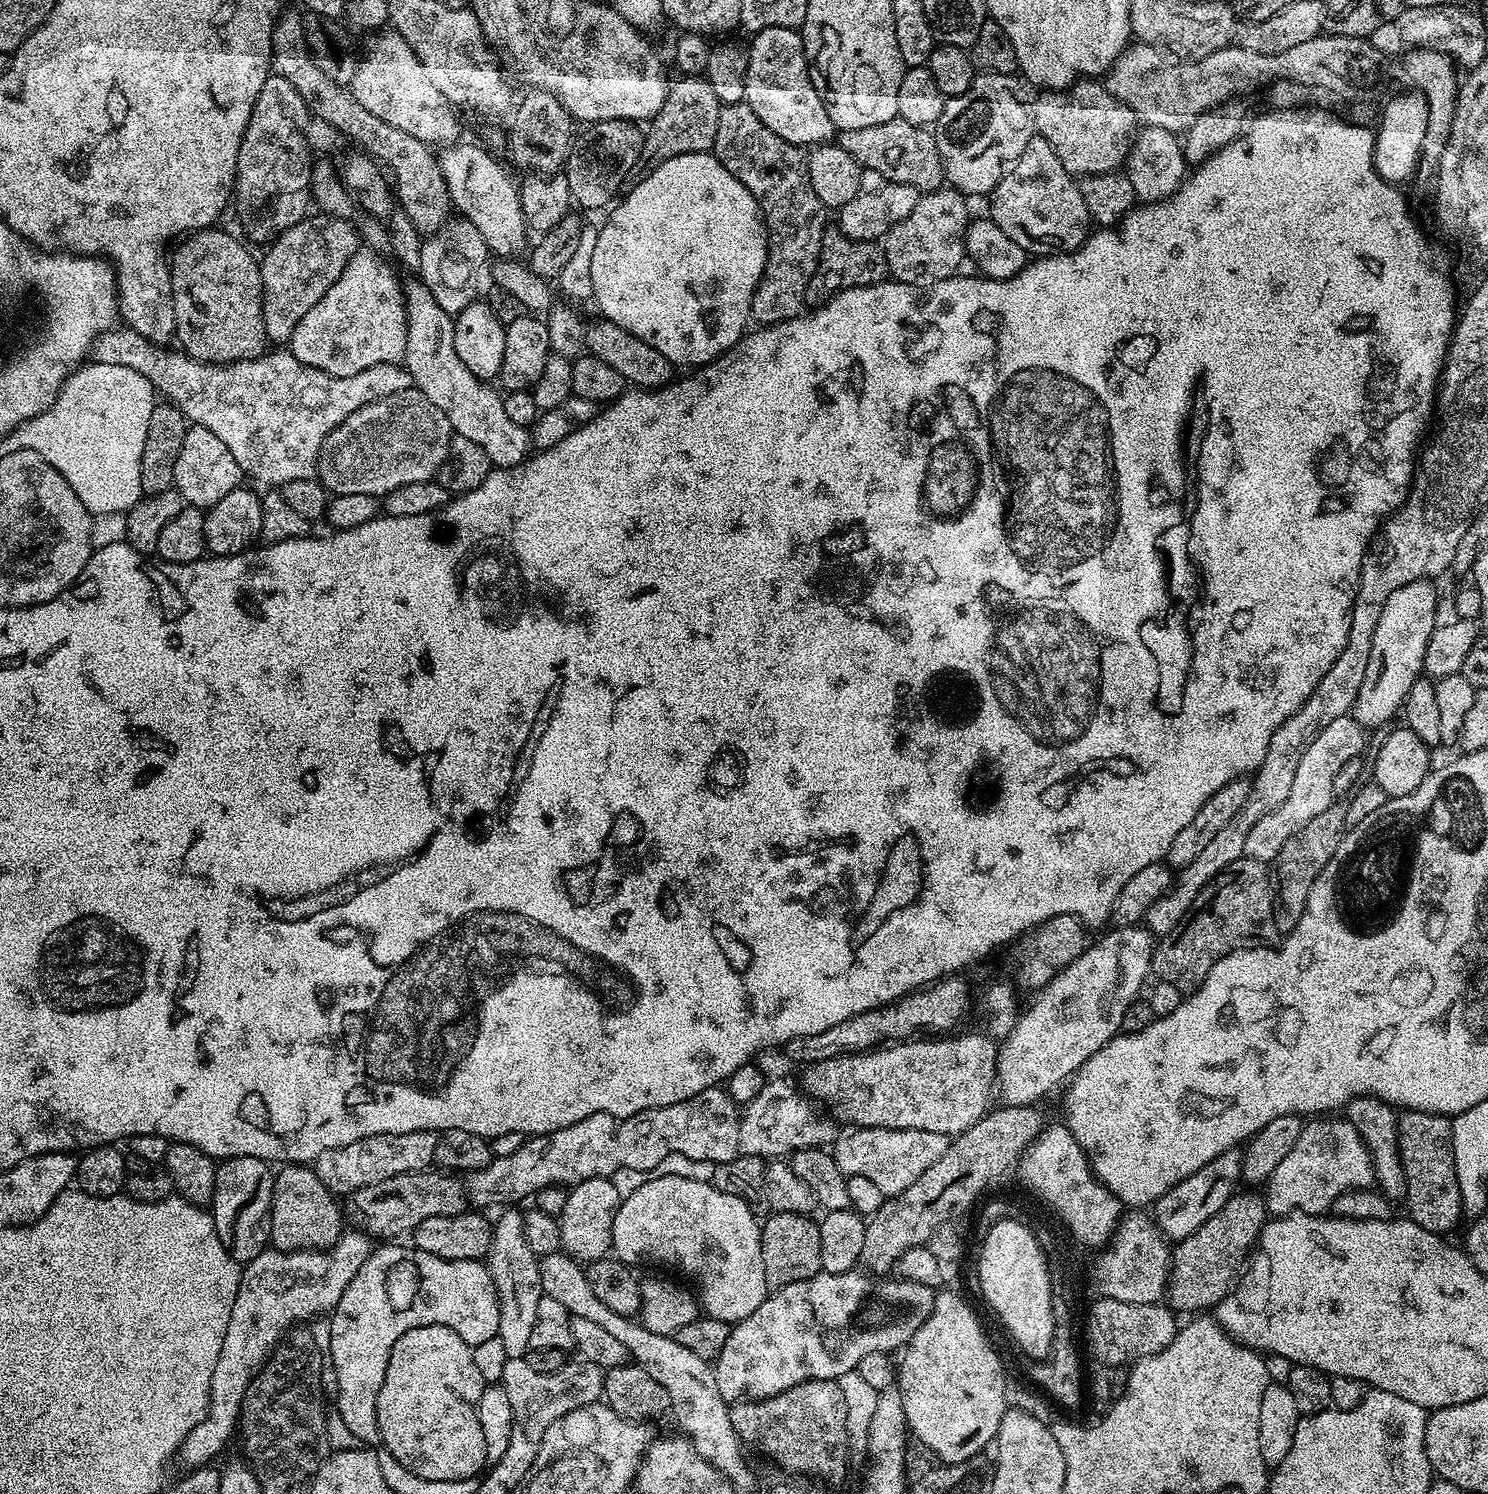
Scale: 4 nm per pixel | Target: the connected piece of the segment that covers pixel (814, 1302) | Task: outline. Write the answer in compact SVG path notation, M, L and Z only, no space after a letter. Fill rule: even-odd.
M821 1270L814 1278L794 1282L773 1291L744 1320L731 1325L732 1333L726 1346L716 1355L712 1373L718 1382L718 1391L729 1402L737 1400L765 1400L782 1394L807 1380L835 1380L847 1371L854 1371L866 1354L895 1353L914 1338L918 1326L926 1322L936 1301L936 1292L916 1281L895 1278L877 1278L864 1270L828 1273Z

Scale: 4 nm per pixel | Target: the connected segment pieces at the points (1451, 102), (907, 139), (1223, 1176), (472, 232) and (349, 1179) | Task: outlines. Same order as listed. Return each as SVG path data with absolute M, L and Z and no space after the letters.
M1417 48L1405 55L1404 72L1408 75L1409 85L1420 91L1426 98L1426 106L1429 107L1429 121L1426 122L1425 142L1420 152L1418 176L1428 182L1435 181L1440 160L1444 157L1444 147L1448 145L1448 139L1454 126L1454 114L1456 113L1456 96L1460 93L1461 81L1456 80L1457 65L1452 57L1445 52L1437 52L1435 48Z
M902 119L891 120L890 122L882 122L878 126L862 126L861 128L845 128L839 133L838 143L842 150L846 150L846 154L850 154L850 158L854 158L854 162L860 164L861 169L869 172L877 172L882 174L882 178L890 178L890 182L902 182L906 186L914 186L920 193L935 192L937 188L945 183L946 177L944 175L944 163L938 154L938 146L936 145L936 137L929 129L919 128L918 126L910 126L910 122Z
M1239 1147L1218 1154L1218 1158L1206 1162L1202 1170L1194 1170L1190 1178L1178 1182L1173 1188L1166 1190L1166 1194L1156 1199L1154 1202L1156 1227L1172 1242L1179 1242L1194 1234L1194 1230L1198 1230L1202 1222L1214 1218L1214 1214L1218 1214L1218 1210L1222 1210L1222 1206L1226 1206L1226 1202L1230 1202L1230 1198L1236 1195L1238 1191L1236 1182L1238 1184L1241 1181L1243 1171L1244 1153Z
M452 218L423 241L418 272L422 283L430 290L434 302L438 302L442 310L457 314L477 299L480 275L483 272L485 275L489 264L490 253L482 234L478 234L478 230L469 220Z
M411 1132L410 1134L378 1134L350 1142L350 1146L338 1146L334 1150L322 1150L314 1161L314 1171L330 1193L344 1198L360 1187L371 1186L394 1175L425 1171L434 1161L437 1133Z

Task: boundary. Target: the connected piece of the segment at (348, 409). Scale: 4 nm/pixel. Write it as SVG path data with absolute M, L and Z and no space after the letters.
M120 326L111 332L103 332L92 343L90 356L95 363L130 366L130 370L142 374L157 393L166 395L163 397L179 408L189 425L205 428L210 430L210 434L215 434L226 445L226 450L234 454L234 462L238 462L245 477L253 476L258 483L268 484L264 486L282 486L286 482L313 479L317 475L316 463L324 439L341 422L350 418L354 410L362 410L362 406L370 402L390 398L413 387L407 368L400 364L379 364L370 370L362 370L362 374L342 378L298 362L291 350L272 350L276 352L269 351L254 360L239 360L233 364L203 364L184 355L183 351L168 350L159 344L151 344L134 329Z

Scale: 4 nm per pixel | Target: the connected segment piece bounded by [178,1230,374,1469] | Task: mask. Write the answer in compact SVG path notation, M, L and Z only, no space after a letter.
M344 1230L331 1248L323 1251L302 1249L299 1252L282 1252L269 1246L262 1254L258 1254L258 1258L243 1265L238 1294L234 1298L234 1310L230 1310L230 1322L226 1326L226 1338L222 1342L222 1350L218 1350L218 1363L214 1366L214 1378L210 1378L209 1413L202 1422L198 1422L198 1426L194 1426L194 1430L190 1430L190 1434L180 1445L178 1460L188 1464L189 1469L202 1468L215 1461L212 1459L227 1446L228 1439L231 1436L233 1439L237 1431L240 1407L250 1382L254 1382L256 1375L263 1370L265 1362L271 1358L272 1351L275 1350L277 1344L281 1343L282 1337L293 1326L301 1323L300 1318L308 1322L321 1314L331 1313L342 1298L346 1286L350 1286L354 1274L362 1270L362 1262L366 1262L373 1247L373 1241L367 1232Z

